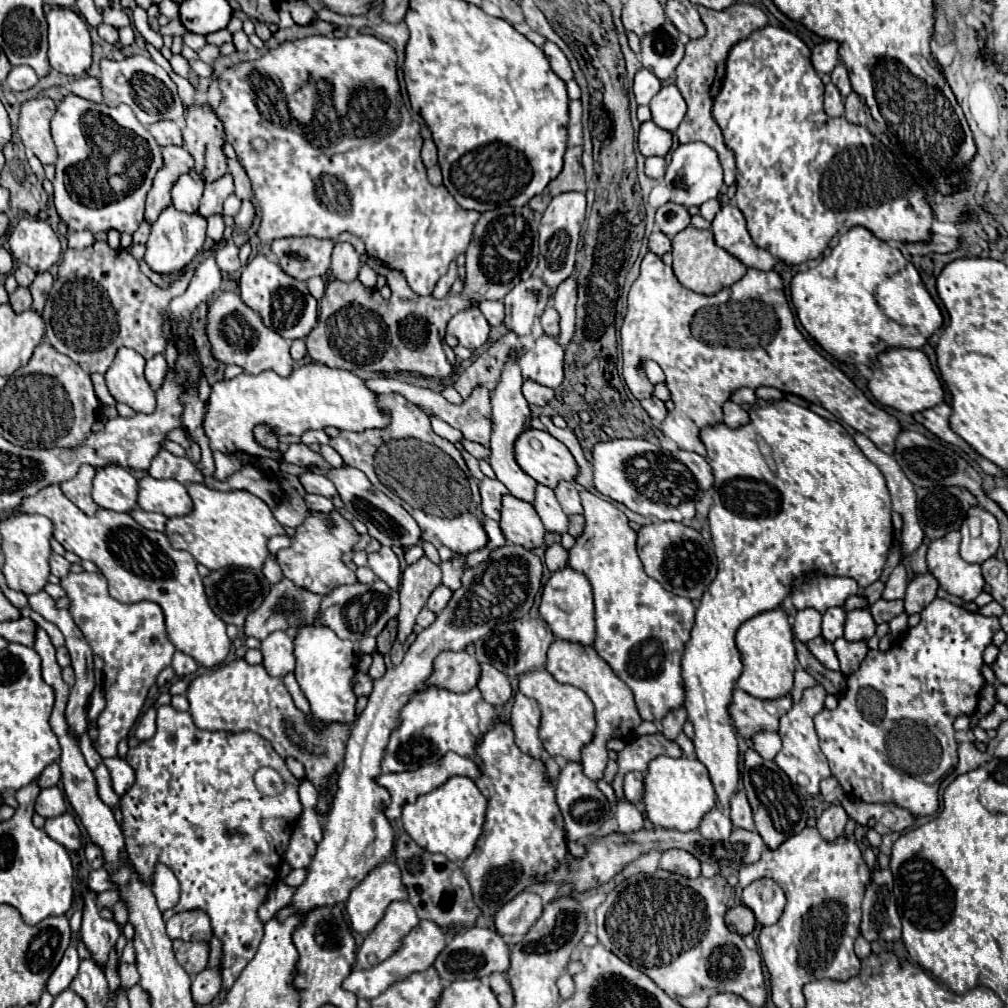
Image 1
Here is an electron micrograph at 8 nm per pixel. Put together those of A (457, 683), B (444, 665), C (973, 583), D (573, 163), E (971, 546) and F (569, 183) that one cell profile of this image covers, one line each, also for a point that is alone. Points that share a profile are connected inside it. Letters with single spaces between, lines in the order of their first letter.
A B
C
D F
E

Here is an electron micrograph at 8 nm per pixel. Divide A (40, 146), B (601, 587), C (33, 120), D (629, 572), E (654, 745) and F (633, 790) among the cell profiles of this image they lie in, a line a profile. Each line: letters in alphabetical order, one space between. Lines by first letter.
A C
B D
E
F

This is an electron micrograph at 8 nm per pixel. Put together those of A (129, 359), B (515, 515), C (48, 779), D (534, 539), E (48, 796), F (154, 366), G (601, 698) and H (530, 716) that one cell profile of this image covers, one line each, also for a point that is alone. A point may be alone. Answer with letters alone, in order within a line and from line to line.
A
B D
C
E
F
G
H

